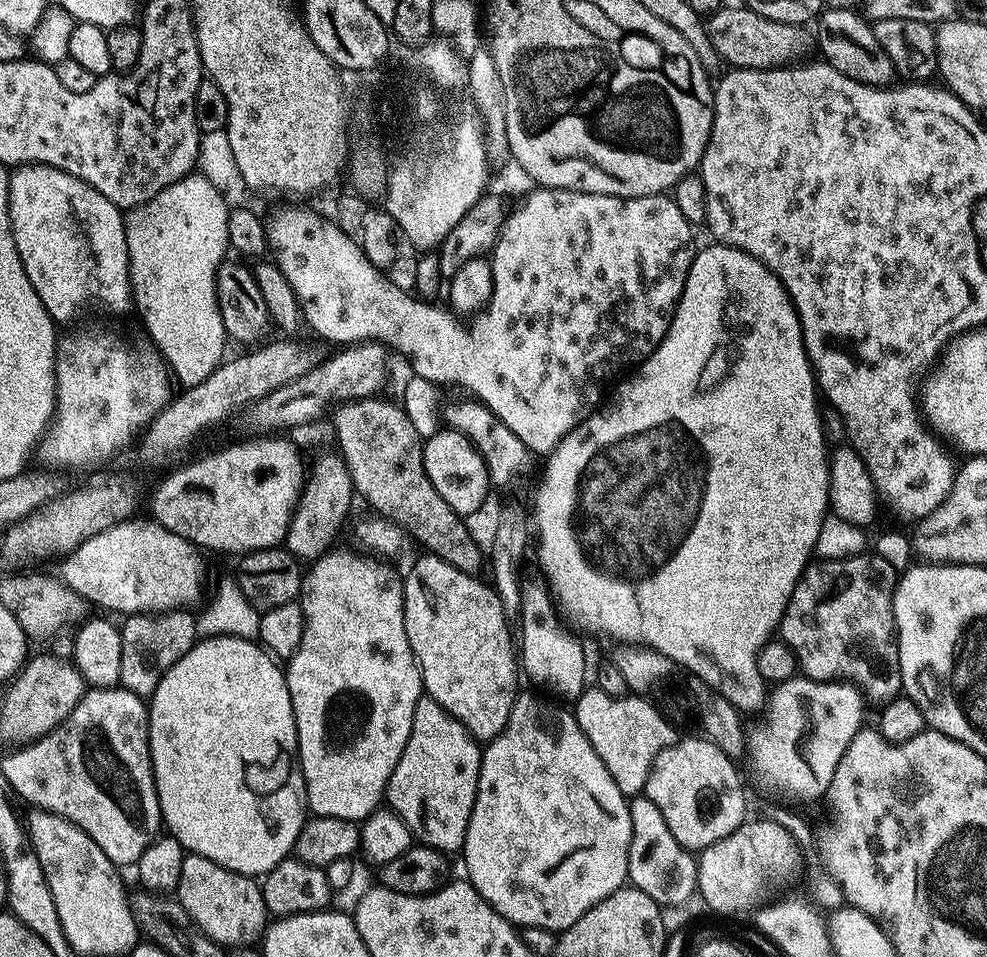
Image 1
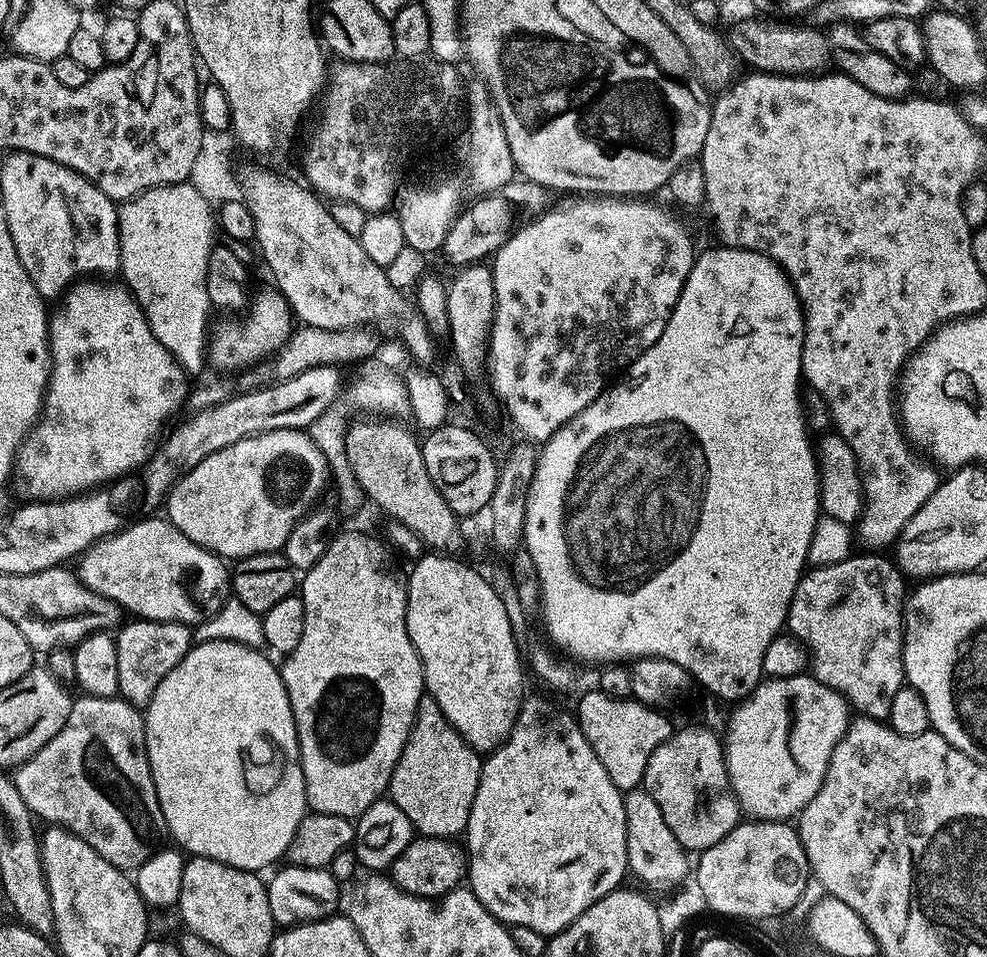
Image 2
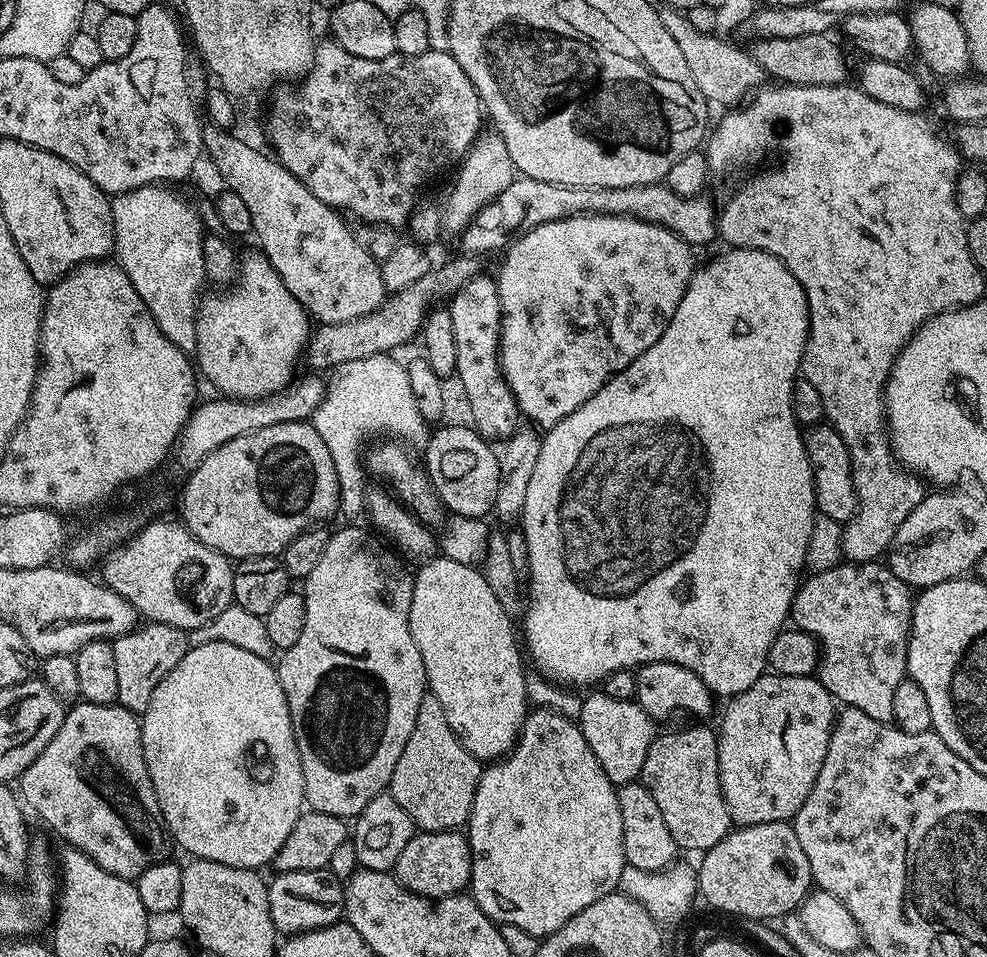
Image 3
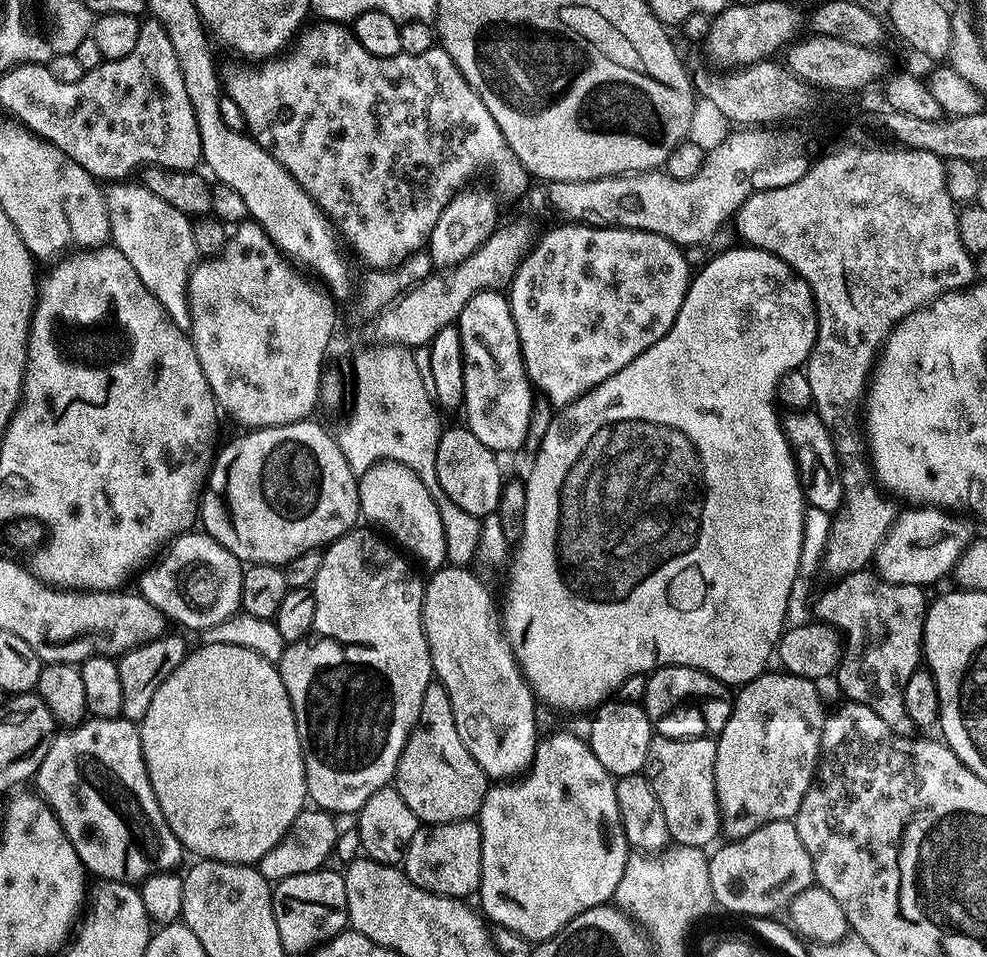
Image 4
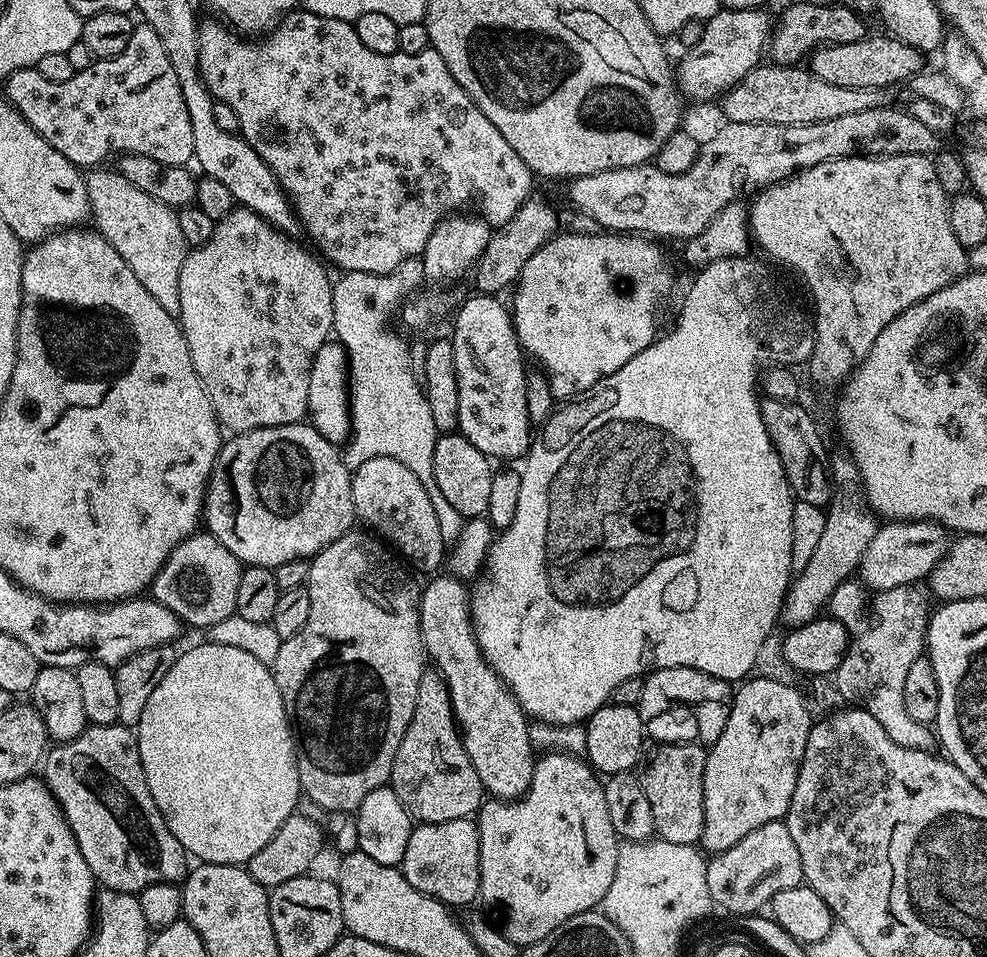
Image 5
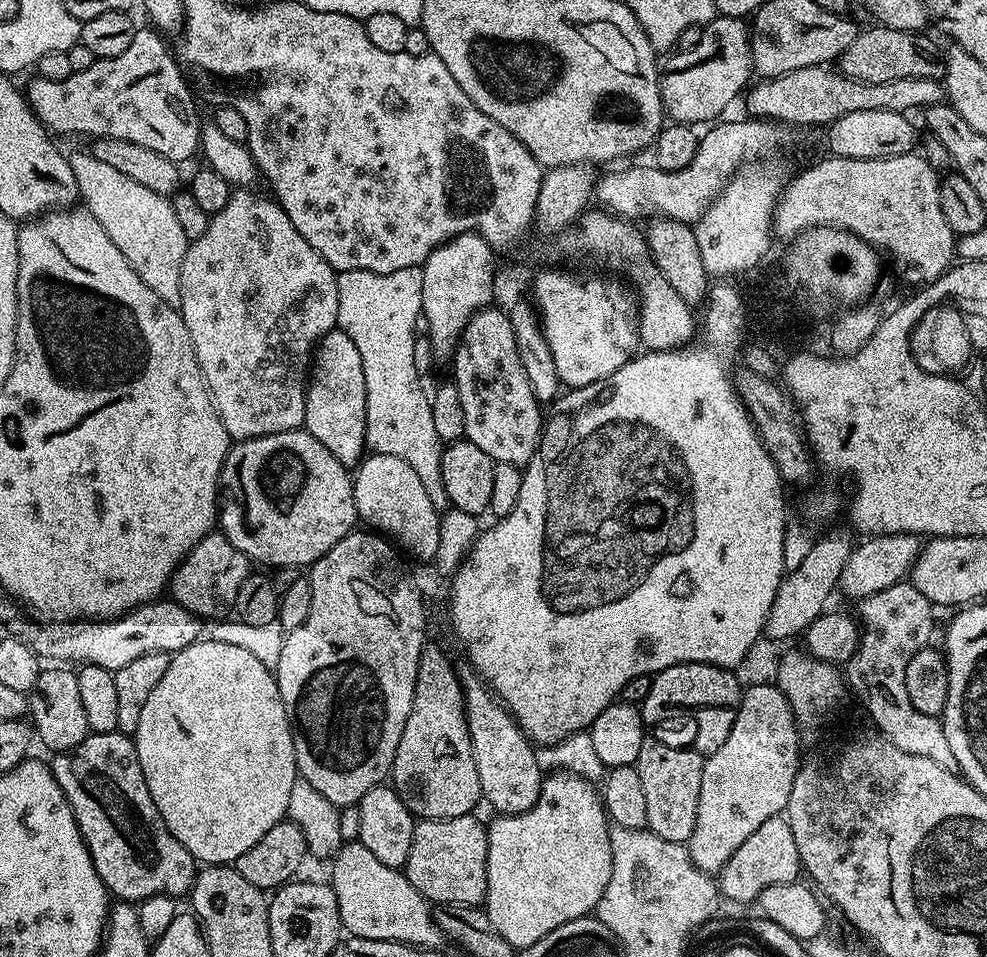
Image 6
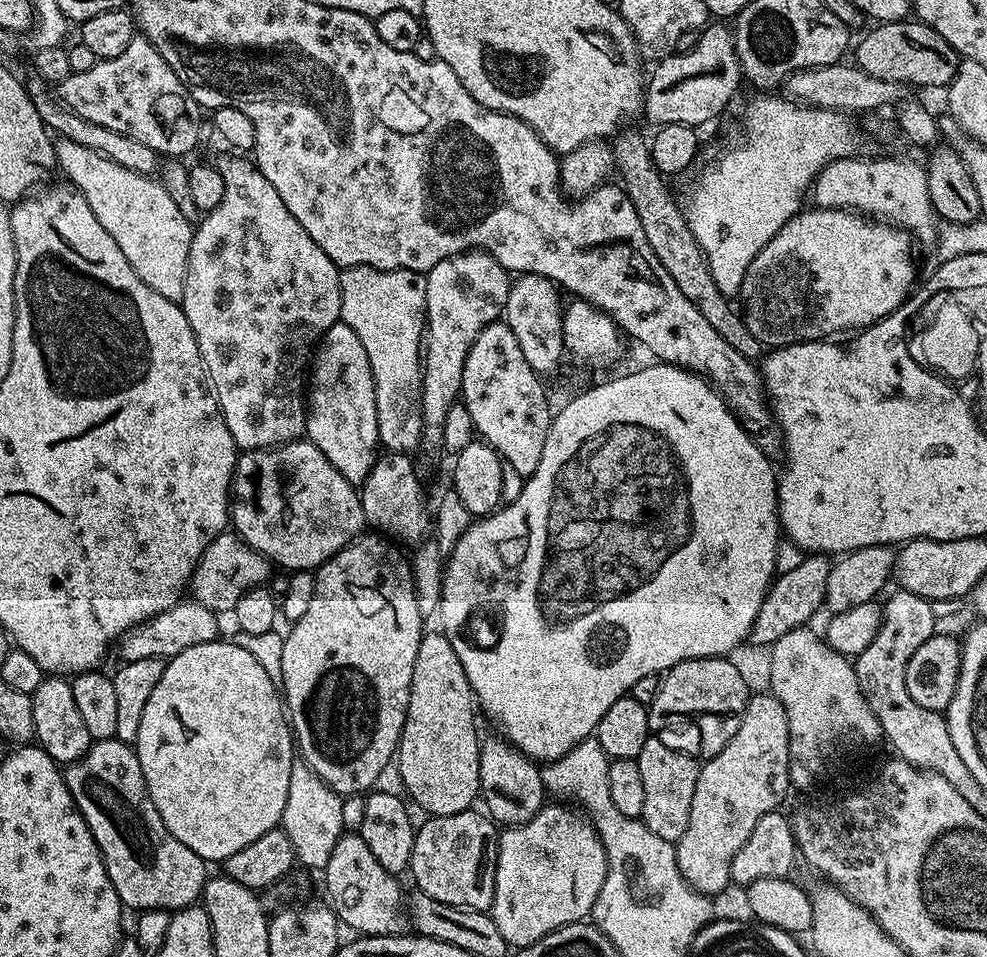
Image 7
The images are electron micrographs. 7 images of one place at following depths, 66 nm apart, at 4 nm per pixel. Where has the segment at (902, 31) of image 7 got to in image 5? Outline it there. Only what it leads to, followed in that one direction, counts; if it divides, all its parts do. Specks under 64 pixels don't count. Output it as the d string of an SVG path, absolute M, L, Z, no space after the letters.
M869 35L867 38L849 44L826 44L811 53L810 70L822 82L834 82L834 86L851 88L879 88L888 90L891 84L900 84L921 71L922 53L914 46L904 44L891 35Z

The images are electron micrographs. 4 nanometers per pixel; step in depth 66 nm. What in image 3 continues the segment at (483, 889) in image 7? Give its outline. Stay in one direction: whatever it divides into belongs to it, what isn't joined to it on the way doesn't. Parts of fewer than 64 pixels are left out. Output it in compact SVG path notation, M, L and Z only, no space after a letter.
M460 830L417 831L410 842L406 842L406 850L402 850L398 858L394 875L405 888L430 900L461 895L472 882L472 848L468 845L467 835Z

